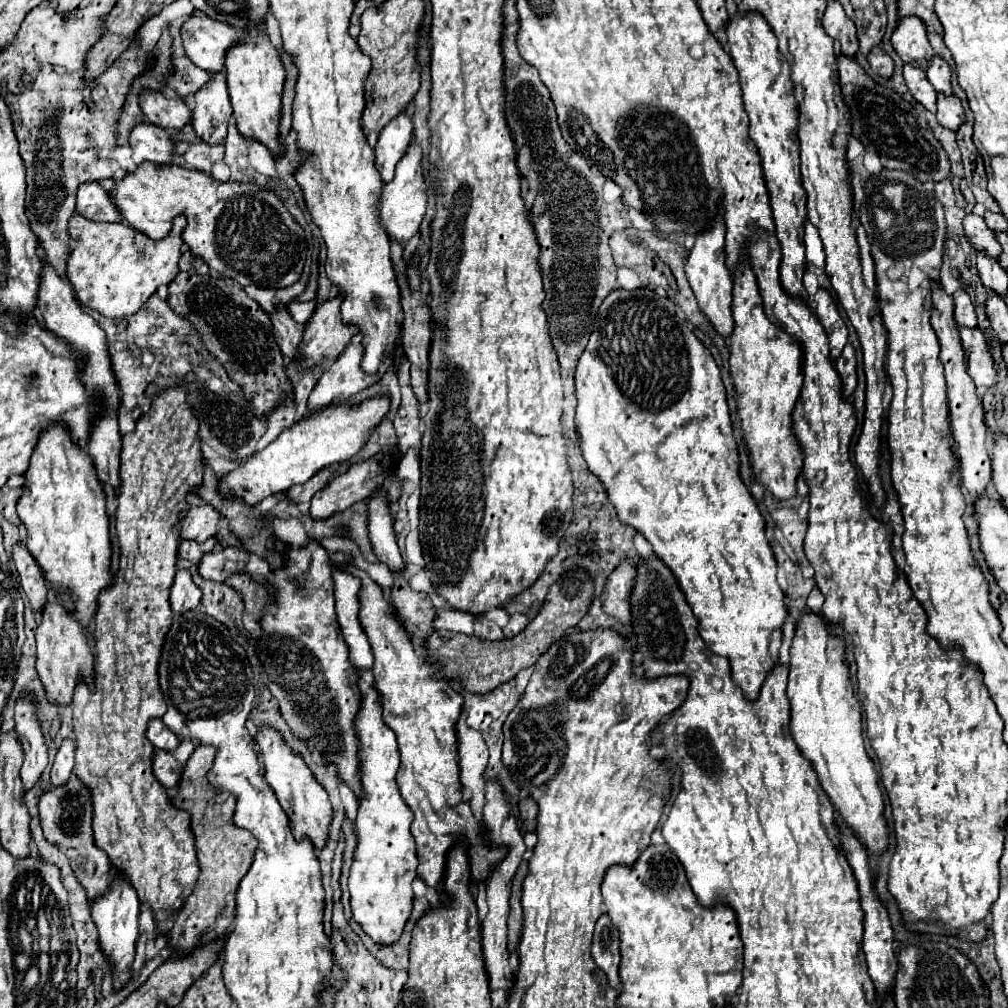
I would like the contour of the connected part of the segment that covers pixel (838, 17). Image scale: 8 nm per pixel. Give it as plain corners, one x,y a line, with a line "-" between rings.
839,1
827,3
825,15
823,15
823,27
829,37
839,39
843,55
855,55
855,51
859,47
857,37
855,37
857,29
855,29
855,23
843,11
843,5

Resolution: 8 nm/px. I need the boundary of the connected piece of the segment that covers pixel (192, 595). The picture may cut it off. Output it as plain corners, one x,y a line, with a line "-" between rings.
179,569
175,575
175,583
171,587
171,607
175,613
187,611
191,607
197,607
201,601
201,591
193,583
189,569

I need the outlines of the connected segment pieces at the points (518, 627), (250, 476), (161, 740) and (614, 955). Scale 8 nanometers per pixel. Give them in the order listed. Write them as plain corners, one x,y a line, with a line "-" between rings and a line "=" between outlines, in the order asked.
521,613
511,615
511,621
503,627
505,637
507,637
507,639
509,639
509,637
515,637
517,633
521,633
521,631
527,627
527,623
529,623
529,619
527,619
525,615
521,615
=
373,397
359,403
357,407
331,405
327,409
321,409
301,423
295,423
291,429
283,431
271,445
255,453
251,461
227,473
221,481
221,493
243,497
247,503
255,505
267,495
275,495
287,491
297,483
305,483
319,469
353,457
367,441
371,429
381,421
387,411
389,397
=
161,718
152,719
147,728
147,739
155,745
155,749
171,751
179,745
179,739
167,729
=
601,915
597,925
595,925
595,933
593,933
593,943
591,943
591,957
595,961
595,965
607,975
607,981
613,989
621,989
617,971
619,971
619,935
615,925
611,923
611,919
607,915

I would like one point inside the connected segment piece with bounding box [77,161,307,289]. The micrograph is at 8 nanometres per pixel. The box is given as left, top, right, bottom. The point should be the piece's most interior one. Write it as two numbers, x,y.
243,231

